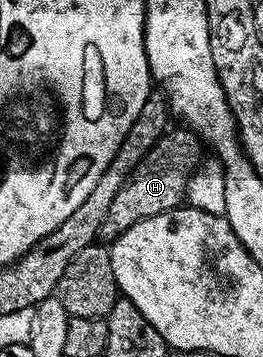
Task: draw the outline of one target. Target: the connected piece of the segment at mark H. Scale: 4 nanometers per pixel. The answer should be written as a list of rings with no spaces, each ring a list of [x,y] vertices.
[[[179,126],[179,129],[168,130],[163,133],[155,142],[154,148],[150,148],[145,154],[145,158],[128,176],[127,181],[117,190],[117,196],[113,198],[113,203],[109,205],[107,217],[103,222],[101,236],[104,241],[110,242],[117,239],[125,230],[129,230],[129,226],[133,226],[137,222],[141,222],[145,218],[153,218],[162,212],[172,212],[184,203],[187,194],[187,183],[192,172],[199,167],[201,163],[201,155],[199,156],[199,148],[201,149],[201,141],[194,132],[186,127]]]

